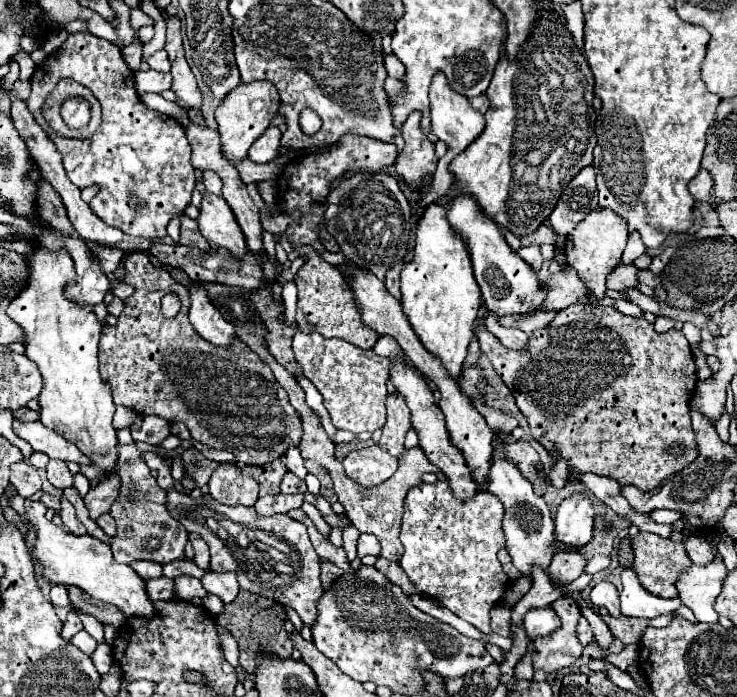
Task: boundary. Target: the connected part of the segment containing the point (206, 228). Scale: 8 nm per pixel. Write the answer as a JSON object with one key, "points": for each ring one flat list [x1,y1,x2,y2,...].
{"points":[[203,192,203,202,199,210,199,232,217,246,227,248,237,258,247,252,245,248,245,236,225,200,221,196,213,196,209,192]]}

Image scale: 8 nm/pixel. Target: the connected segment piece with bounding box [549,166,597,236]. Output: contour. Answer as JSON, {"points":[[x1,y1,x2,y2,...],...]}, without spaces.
{"points":[[585,166,571,182,565,186,553,214,549,216,551,226,557,236,569,236,569,232,597,208,597,184,593,166]]}

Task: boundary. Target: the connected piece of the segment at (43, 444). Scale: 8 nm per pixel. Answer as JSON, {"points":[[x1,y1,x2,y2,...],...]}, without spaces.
{"points":[[13,420,13,430,19,438,29,442,35,452,43,452,49,458,57,458,57,460,63,460,63,462,91,464,89,456,85,456,79,448,69,444,65,438,61,438,53,430,45,428,39,420,37,422,27,422,27,424,23,424,19,420]]}

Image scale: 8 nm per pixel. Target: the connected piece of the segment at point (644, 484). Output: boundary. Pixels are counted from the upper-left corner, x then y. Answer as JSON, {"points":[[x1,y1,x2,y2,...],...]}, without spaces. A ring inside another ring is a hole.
{"points":[[573,304,557,312,549,326,535,330,529,336,529,348,509,350,497,342,495,336,489,336,483,326,477,330,477,340,481,352,491,360,501,380,513,392,519,410,529,422,533,440,553,458,559,450,559,458,567,460,571,482,577,482,585,472,593,472,617,480,621,488,633,484,641,492,651,492,697,456,695,432,689,418,689,402,695,392,697,374,683,332,669,330,657,334,653,324,645,318,619,314,611,306],[673,446,683,446,683,454,671,456]]}

